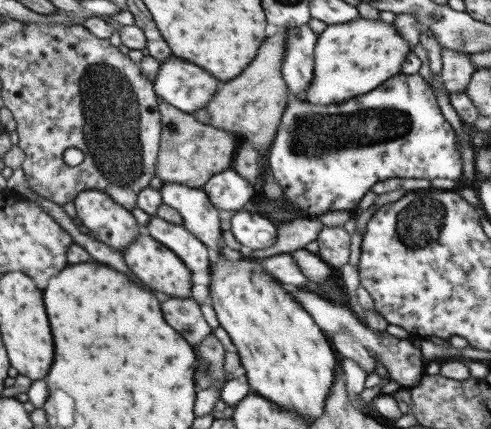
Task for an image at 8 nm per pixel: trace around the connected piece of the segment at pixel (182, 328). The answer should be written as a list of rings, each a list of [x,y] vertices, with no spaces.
[[[192,297],[168,299],[162,303],[162,311],[164,311],[164,319],[168,319],[168,323],[180,335],[184,335],[184,339],[190,345],[198,345],[213,332],[204,320],[200,305]]]

